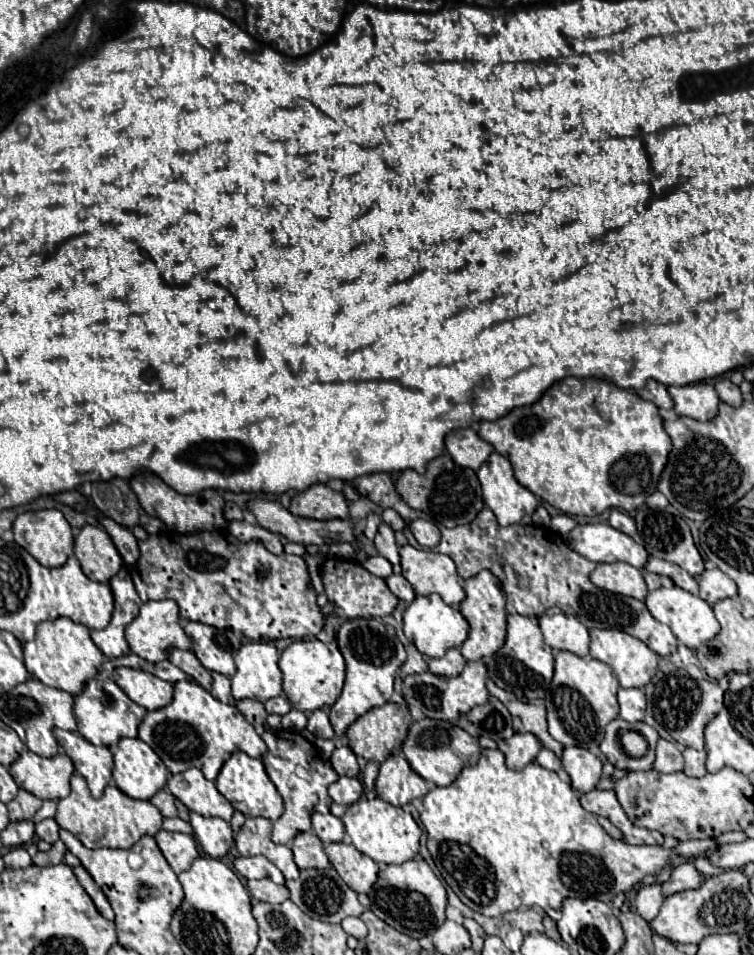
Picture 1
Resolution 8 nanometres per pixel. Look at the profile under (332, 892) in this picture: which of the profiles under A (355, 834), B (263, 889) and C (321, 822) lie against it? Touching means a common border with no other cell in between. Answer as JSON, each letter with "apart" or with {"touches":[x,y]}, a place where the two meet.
{"A":"apart","B":{"touches":[288,890]},"C":"apart"}

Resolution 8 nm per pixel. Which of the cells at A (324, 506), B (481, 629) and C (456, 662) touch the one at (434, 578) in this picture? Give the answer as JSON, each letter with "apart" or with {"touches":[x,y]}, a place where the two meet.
{"A":"apart","B":{"touches":[464,592]},"C":"apart"}

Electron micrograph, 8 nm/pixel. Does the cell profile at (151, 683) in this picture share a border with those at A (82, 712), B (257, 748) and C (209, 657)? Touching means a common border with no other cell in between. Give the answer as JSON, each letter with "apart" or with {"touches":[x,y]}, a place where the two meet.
{"A":{"touches":[126,694]},"B":{"touches":[168,703]},"C":"apart"}

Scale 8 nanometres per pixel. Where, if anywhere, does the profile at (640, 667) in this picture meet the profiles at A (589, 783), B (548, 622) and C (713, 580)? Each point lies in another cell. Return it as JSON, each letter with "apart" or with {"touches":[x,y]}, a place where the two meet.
{"A":"apart","B":{"touches":[589,643]},"C":"apart"}

